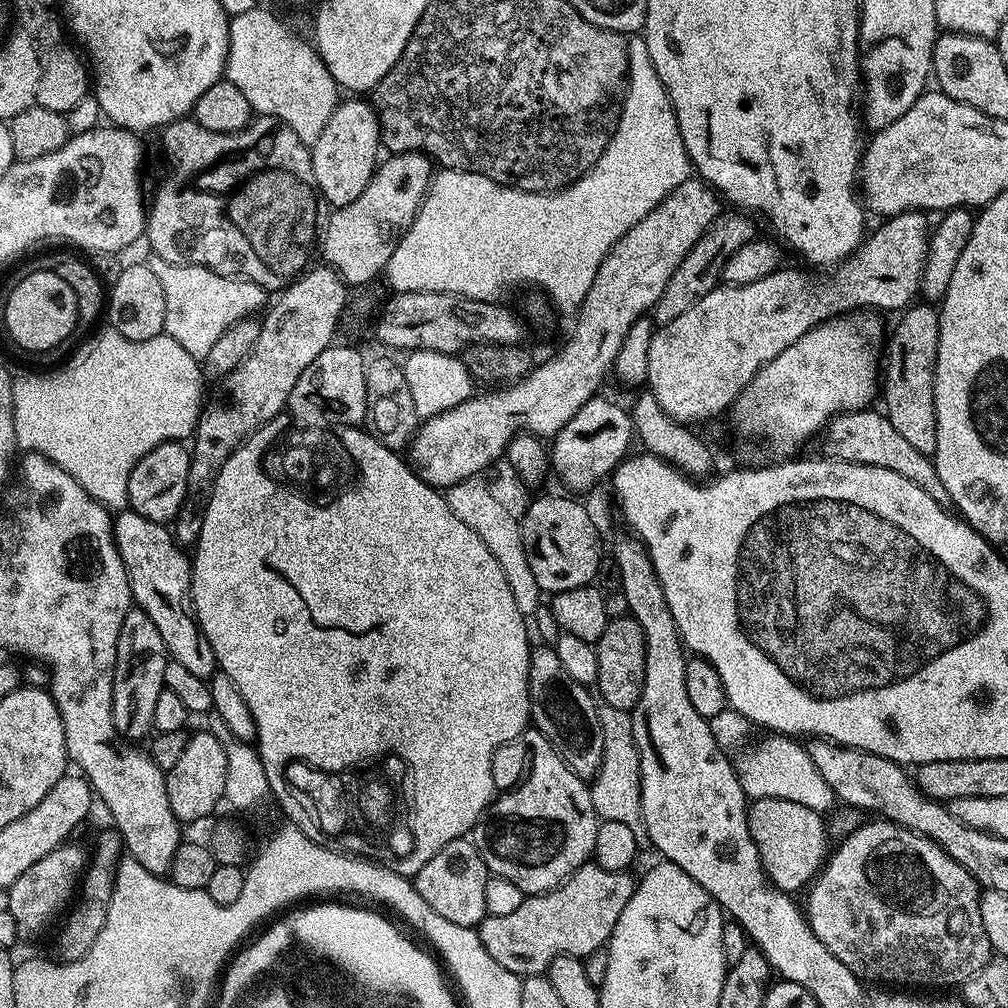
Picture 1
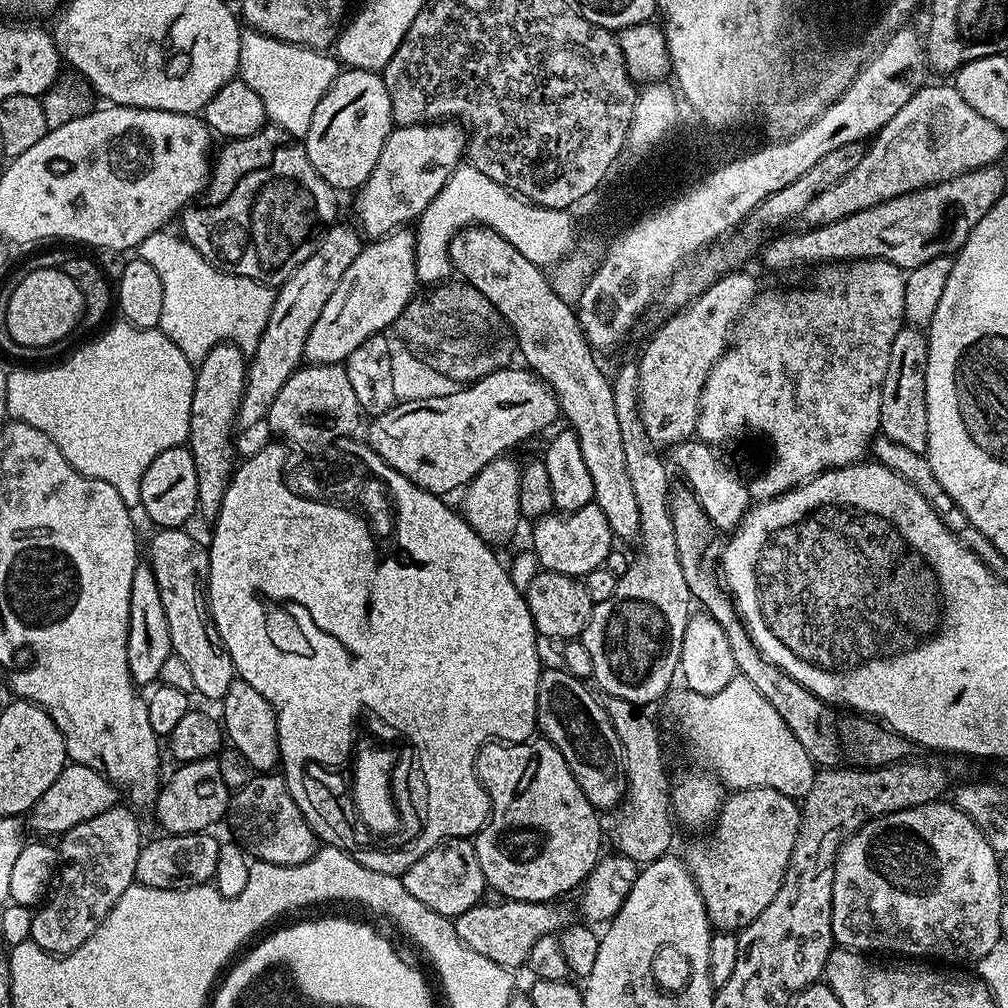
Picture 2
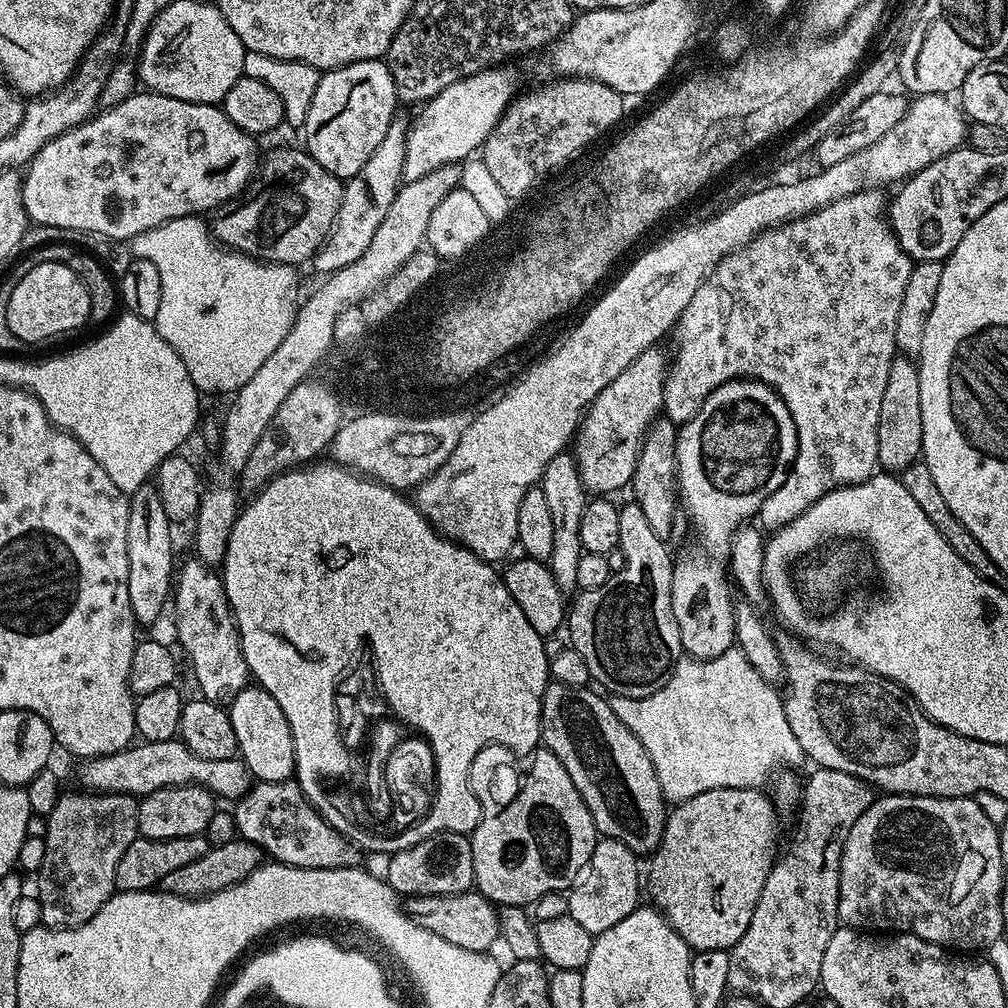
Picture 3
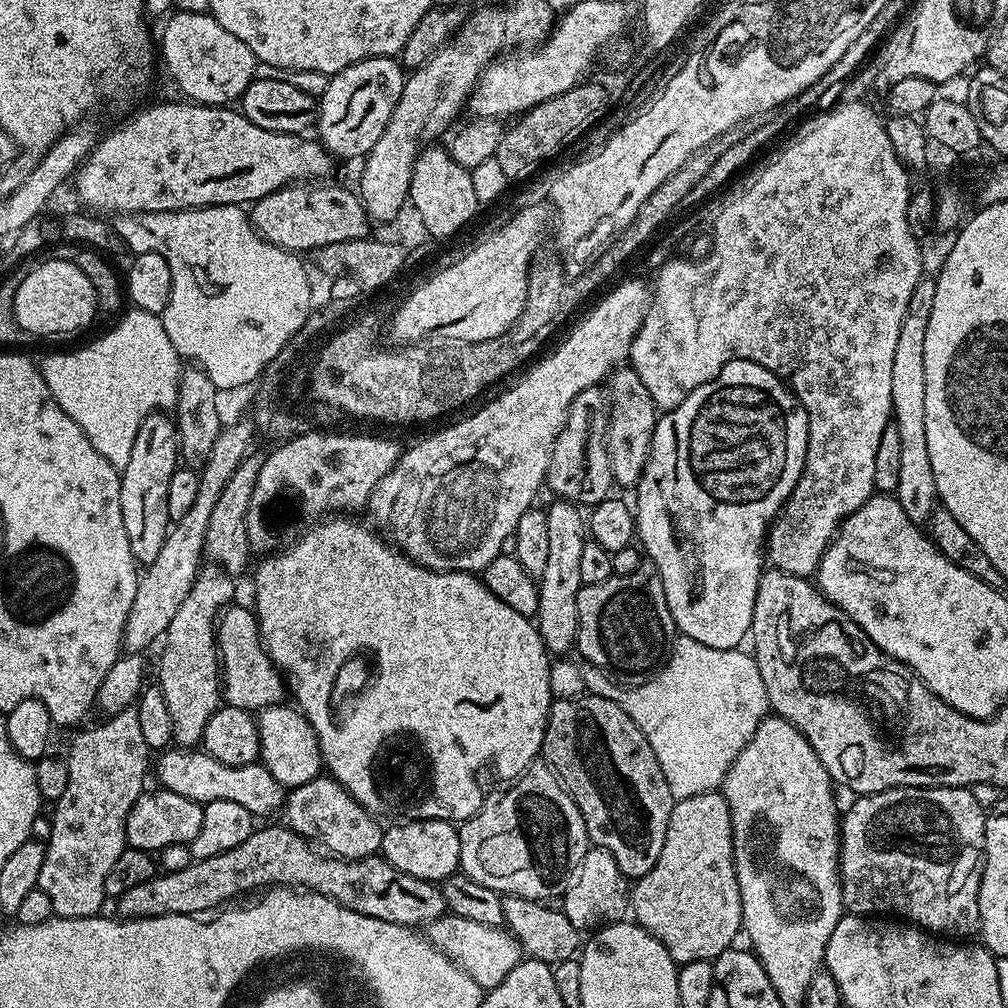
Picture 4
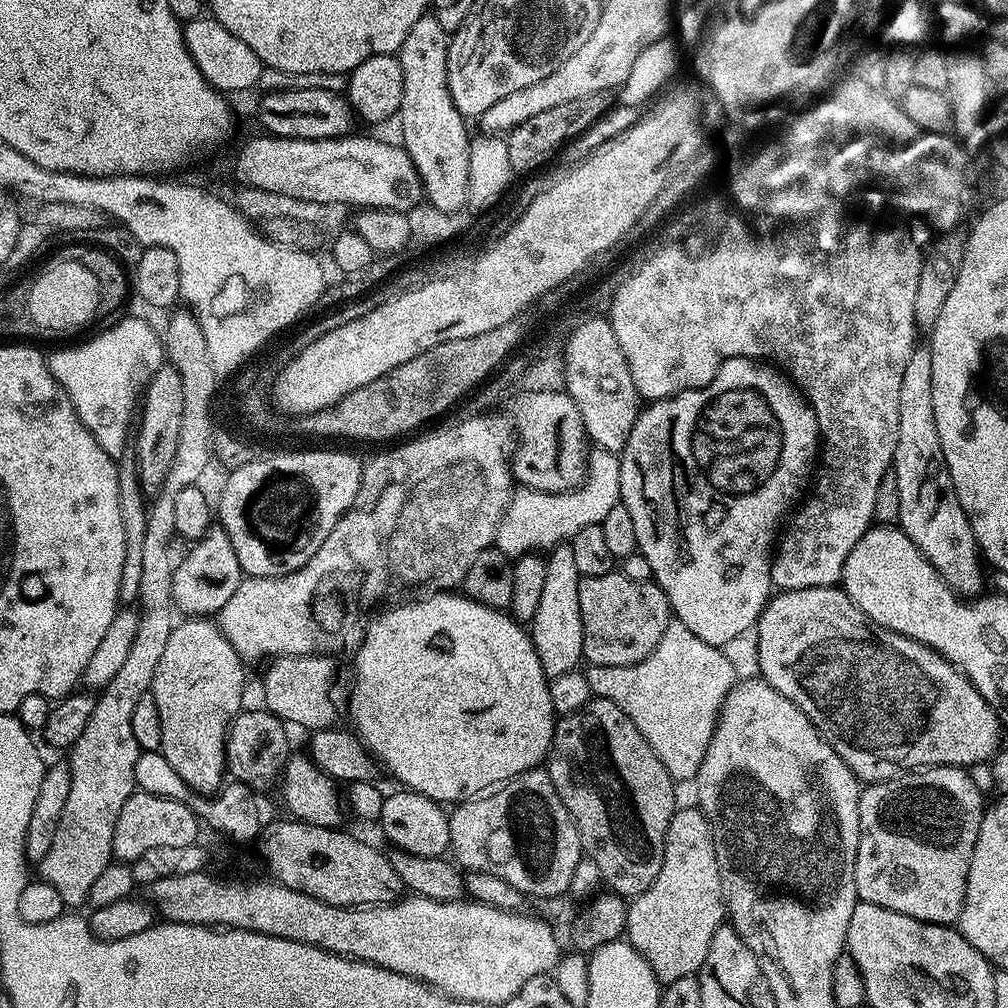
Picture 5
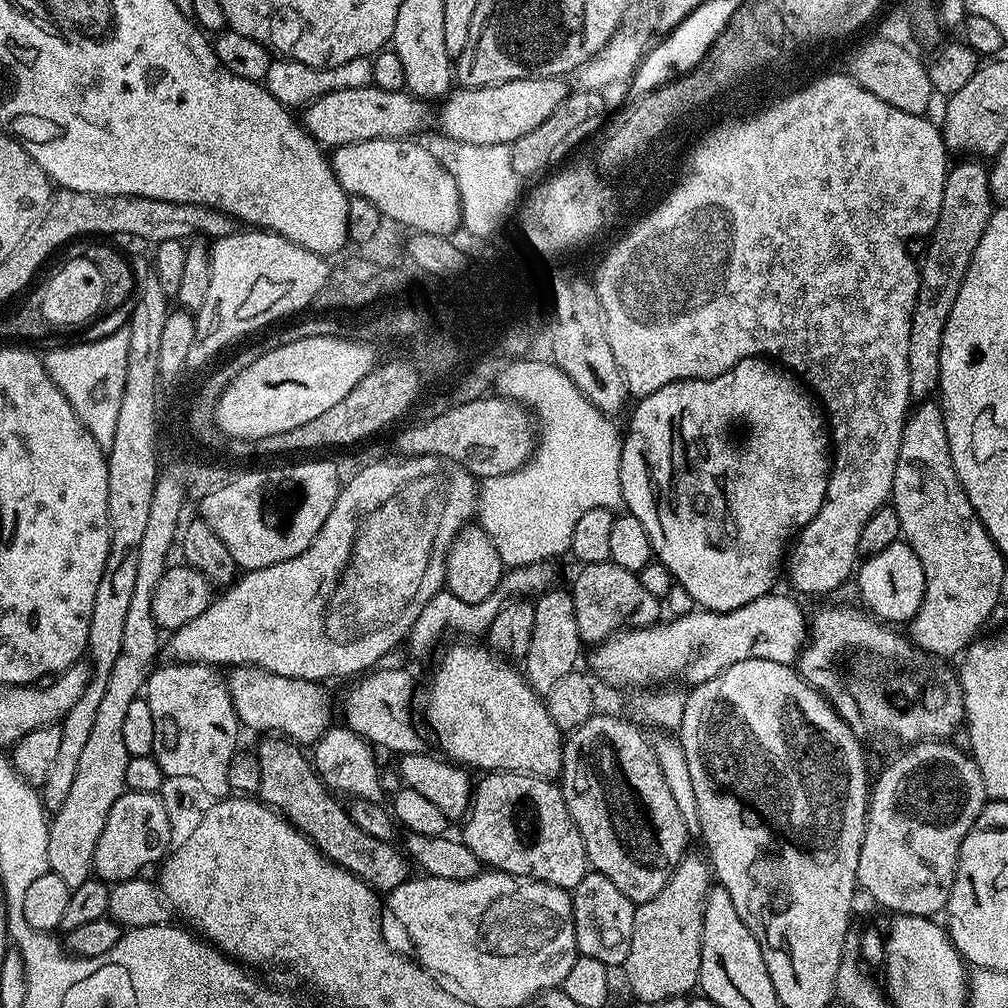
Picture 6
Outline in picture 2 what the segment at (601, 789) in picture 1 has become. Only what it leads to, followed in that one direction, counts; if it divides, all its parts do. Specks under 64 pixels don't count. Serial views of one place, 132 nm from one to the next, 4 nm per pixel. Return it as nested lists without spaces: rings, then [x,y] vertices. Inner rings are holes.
[[[599,695],[599,704],[610,718],[623,752],[625,799],[620,809],[601,813],[596,820],[600,830],[610,833],[613,849],[643,866],[667,855],[674,842],[668,838],[668,827],[674,824],[671,814],[671,779],[664,768],[662,748],[655,724],[639,705],[617,696]]]

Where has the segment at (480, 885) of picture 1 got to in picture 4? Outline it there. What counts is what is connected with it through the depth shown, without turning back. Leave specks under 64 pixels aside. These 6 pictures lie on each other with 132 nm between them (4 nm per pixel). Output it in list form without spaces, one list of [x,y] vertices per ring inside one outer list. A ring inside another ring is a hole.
[[[404,820],[403,822],[396,822],[393,828],[385,827],[383,829],[383,836],[381,838],[381,846],[379,851],[382,853],[384,859],[389,860],[395,868],[402,874],[410,874],[414,878],[422,878],[423,880],[431,880],[433,882],[442,882],[448,876],[457,875],[460,867],[460,833],[457,825],[450,820]]]

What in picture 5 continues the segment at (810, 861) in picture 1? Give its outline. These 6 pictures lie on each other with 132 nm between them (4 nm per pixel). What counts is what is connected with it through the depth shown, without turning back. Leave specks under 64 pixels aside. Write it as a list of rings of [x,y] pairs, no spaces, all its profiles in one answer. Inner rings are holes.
[[[677,807],[666,830],[662,870],[642,894],[631,897],[626,918],[626,939],[650,962],[661,985],[696,976],[706,962],[710,938],[726,920],[722,874],[718,870],[712,823],[699,807]]]

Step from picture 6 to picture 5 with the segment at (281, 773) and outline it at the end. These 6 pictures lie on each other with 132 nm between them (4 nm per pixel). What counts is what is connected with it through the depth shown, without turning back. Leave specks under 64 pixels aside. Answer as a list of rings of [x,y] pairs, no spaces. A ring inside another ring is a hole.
[[[263,707],[250,708],[241,710],[232,720],[232,725],[228,728],[224,758],[232,780],[240,780],[242,783],[251,785],[253,789],[260,790],[264,780],[281,775],[290,755],[290,749],[288,749],[288,736],[284,733],[285,721]]]

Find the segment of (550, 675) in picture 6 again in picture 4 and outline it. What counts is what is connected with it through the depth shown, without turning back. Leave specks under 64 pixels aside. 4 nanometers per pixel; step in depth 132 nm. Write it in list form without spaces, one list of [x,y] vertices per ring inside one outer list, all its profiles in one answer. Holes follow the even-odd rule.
[[[559,498],[551,502],[553,504],[547,505],[546,508],[548,513],[546,527],[550,533],[549,554],[546,570],[542,570],[538,580],[540,597],[534,623],[549,653],[568,654],[573,651],[578,630],[578,590],[583,585],[579,571],[582,550],[586,541],[586,520],[577,505]]]

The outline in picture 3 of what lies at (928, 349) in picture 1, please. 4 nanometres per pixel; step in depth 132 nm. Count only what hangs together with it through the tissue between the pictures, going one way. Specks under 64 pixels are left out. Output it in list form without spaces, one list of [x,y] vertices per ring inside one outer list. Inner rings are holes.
[[[897,354],[890,362],[882,411],[878,414],[878,465],[885,473],[903,474],[921,459],[923,451],[920,366],[913,357]]]

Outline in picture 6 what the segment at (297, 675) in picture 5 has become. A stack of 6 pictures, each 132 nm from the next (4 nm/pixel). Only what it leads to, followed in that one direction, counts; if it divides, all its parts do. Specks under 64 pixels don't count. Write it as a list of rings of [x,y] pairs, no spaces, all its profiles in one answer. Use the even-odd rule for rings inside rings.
[[[383,668],[369,671],[353,683],[357,684],[344,696],[343,723],[369,744],[381,744],[388,752],[424,752],[424,740],[412,721],[412,676],[404,668]]]

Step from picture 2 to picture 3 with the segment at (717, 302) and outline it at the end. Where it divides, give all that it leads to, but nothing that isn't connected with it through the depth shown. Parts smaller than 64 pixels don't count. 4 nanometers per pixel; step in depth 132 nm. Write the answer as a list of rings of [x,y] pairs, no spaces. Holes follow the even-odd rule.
[[[653,346],[638,354],[638,358],[634,358],[634,362],[630,362],[630,366],[626,366],[626,370],[622,370],[622,374],[618,374],[618,378],[610,382],[610,386],[606,386],[592,399],[592,403],[583,413],[574,437],[574,457],[580,481],[589,493],[612,494],[608,492],[616,492],[619,488],[627,489],[632,483],[644,438],[656,423],[664,406],[664,378],[668,374],[670,360],[669,357],[664,357],[660,350],[659,347]]]

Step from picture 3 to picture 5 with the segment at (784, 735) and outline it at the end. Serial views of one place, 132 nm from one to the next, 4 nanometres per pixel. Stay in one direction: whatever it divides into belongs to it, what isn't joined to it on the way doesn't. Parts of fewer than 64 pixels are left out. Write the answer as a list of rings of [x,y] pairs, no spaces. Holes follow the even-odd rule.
[[[673,619],[663,631],[658,642],[647,658],[630,666],[596,666],[591,665],[585,676],[597,699],[612,701],[627,715],[634,726],[647,740],[659,760],[665,766],[673,781],[695,781],[696,771],[702,766],[702,758],[706,754],[706,746],[716,729],[716,720],[720,716],[720,707],[724,704],[728,691],[738,683],[736,668],[723,656],[721,649],[715,644],[702,642],[681,620]]]

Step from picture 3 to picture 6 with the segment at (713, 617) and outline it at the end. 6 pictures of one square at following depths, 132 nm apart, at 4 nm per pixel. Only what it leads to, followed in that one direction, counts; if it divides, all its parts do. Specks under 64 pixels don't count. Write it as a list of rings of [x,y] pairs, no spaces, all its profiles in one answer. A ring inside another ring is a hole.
[[[751,356],[740,360],[721,376],[709,380],[670,382],[662,386],[662,390],[654,390],[654,394],[639,397],[637,404],[640,405],[632,412],[628,432],[626,428],[622,436],[620,481],[627,515],[638,518],[638,522],[642,522],[646,529],[646,534],[650,534],[655,559],[664,565],[677,585],[680,583],[688,591],[690,599],[697,600],[696,604],[701,609],[728,612],[771,593],[777,587],[776,575],[779,572],[781,575],[790,541],[800,529],[812,521],[818,510],[822,510],[822,502],[826,498],[826,486],[830,475],[830,432],[826,427],[825,417],[817,401],[810,395],[809,389],[795,375],[789,374],[771,359]]]

